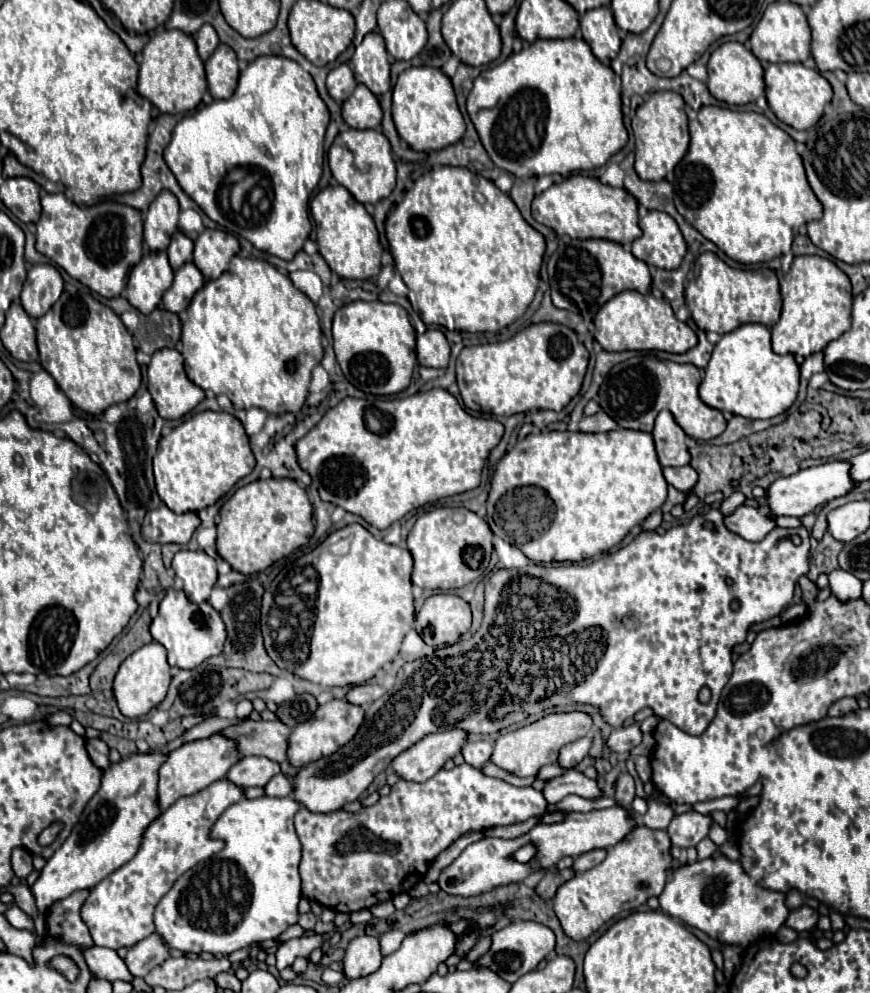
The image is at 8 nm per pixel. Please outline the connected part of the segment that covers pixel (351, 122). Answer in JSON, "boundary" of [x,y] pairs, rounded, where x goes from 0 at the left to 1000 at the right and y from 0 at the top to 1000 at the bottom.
{"boundary":[[[411,85],[405,97],[393,105],[393,119],[402,129],[432,131],[437,129],[439,109],[434,105],[434,99],[418,85]]]}

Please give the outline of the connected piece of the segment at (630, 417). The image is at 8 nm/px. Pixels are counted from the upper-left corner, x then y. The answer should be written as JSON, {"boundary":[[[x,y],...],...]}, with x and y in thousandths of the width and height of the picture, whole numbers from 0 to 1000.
{"boundary":[[[724,361],[710,369],[706,369],[692,391],[690,391],[690,409],[692,413],[706,421],[715,431],[749,435],[752,421],[759,413],[770,413],[779,429],[798,443],[818,443],[828,439],[834,431],[834,423],[828,413],[821,413],[802,401],[805,389],[805,373],[798,367],[777,367],[777,365],[759,365],[752,361]]]}

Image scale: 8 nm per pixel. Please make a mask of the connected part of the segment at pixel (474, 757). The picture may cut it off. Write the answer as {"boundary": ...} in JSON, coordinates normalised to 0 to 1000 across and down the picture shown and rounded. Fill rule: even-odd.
{"boundary":[[[549,745],[549,747],[536,747],[531,753],[531,761],[536,765],[536,769],[554,775],[556,769],[563,767],[566,761],[566,749],[559,745]]]}

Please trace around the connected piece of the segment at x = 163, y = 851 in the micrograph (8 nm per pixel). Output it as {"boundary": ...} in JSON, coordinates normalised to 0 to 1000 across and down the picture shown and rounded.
{"boundary":[[[257,783],[223,802],[202,806],[193,816],[189,816],[186,822],[166,838],[166,846],[156,862],[110,890],[94,912],[94,926],[101,931],[108,951],[129,957],[152,955],[179,939],[175,920],[182,906],[214,876],[257,854],[257,848],[244,844],[241,836],[253,820],[278,804],[280,796]]]}

